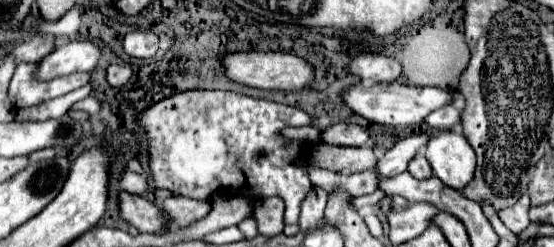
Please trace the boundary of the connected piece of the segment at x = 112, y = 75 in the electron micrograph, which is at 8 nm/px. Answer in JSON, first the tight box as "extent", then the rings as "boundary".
{"extent":[106,65,130,87],"boundary":[[[110,65],[106,79],[112,87],[122,87],[130,79],[130,65]]]}

